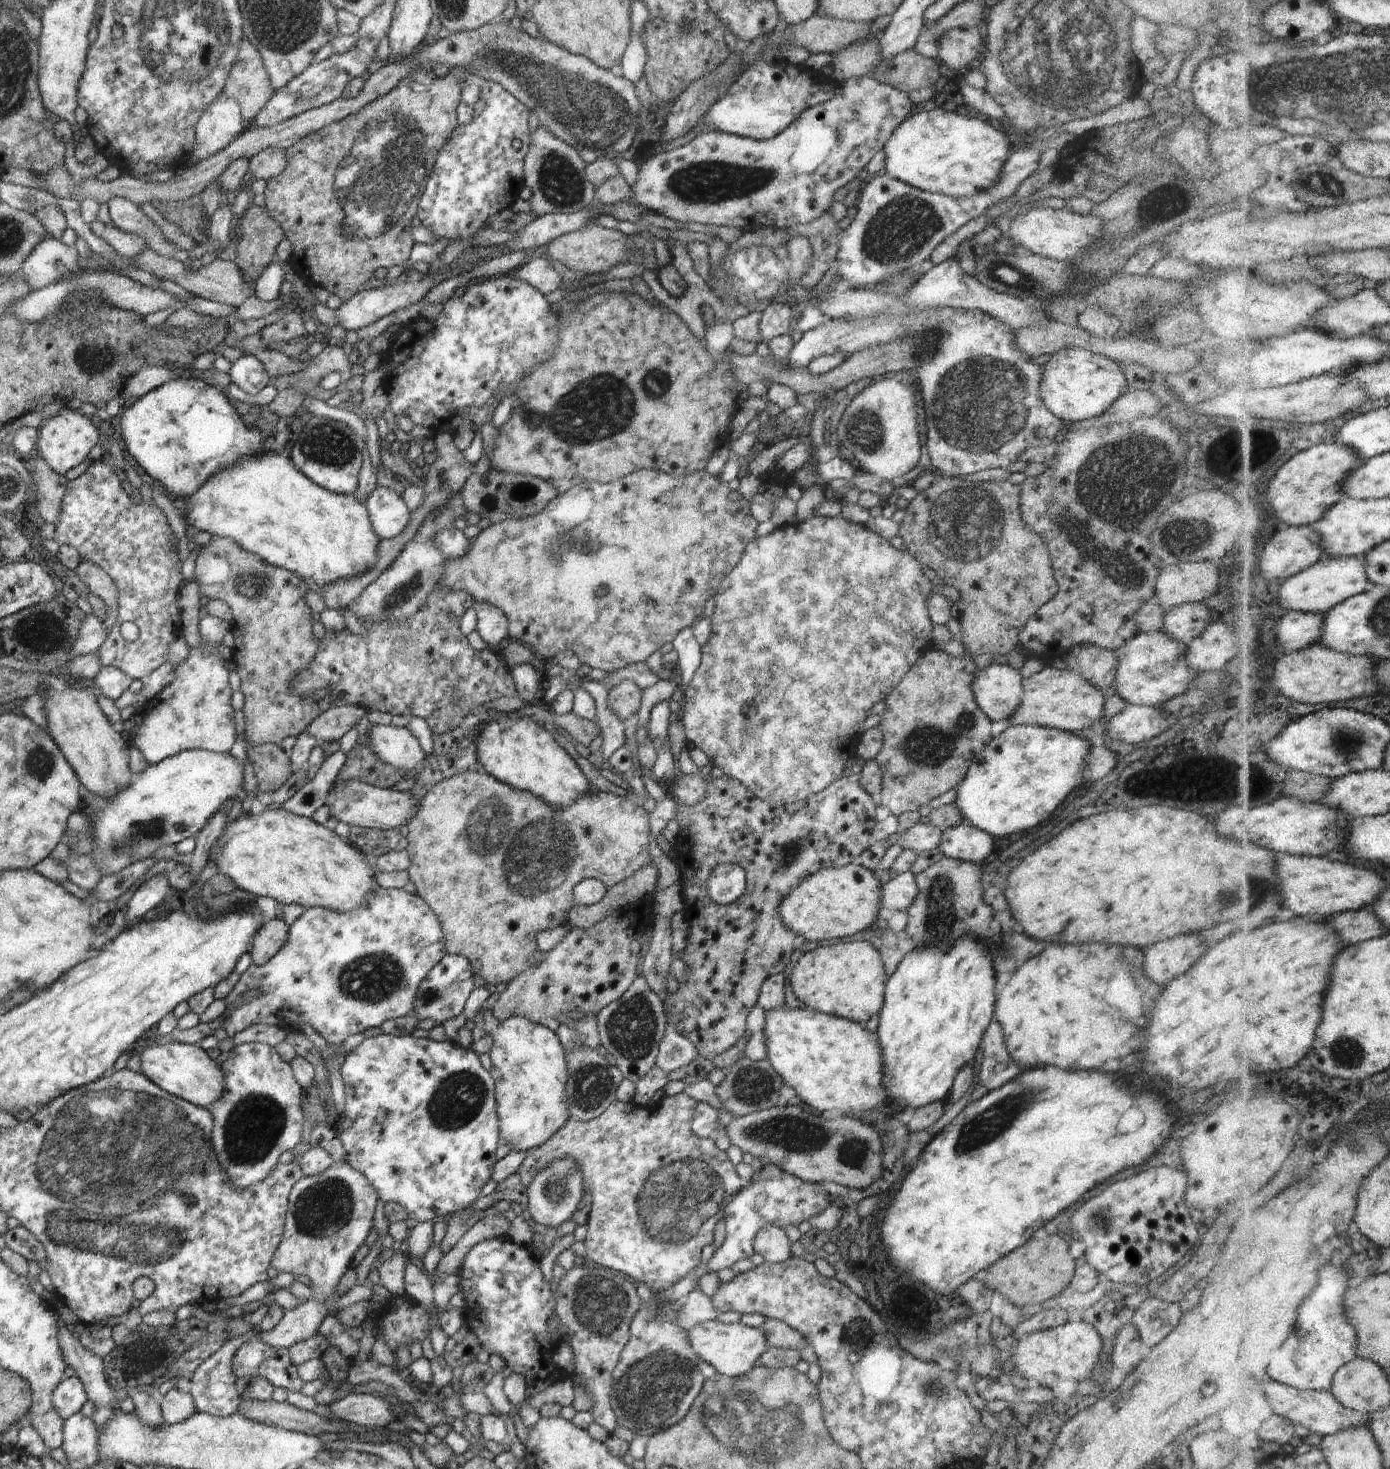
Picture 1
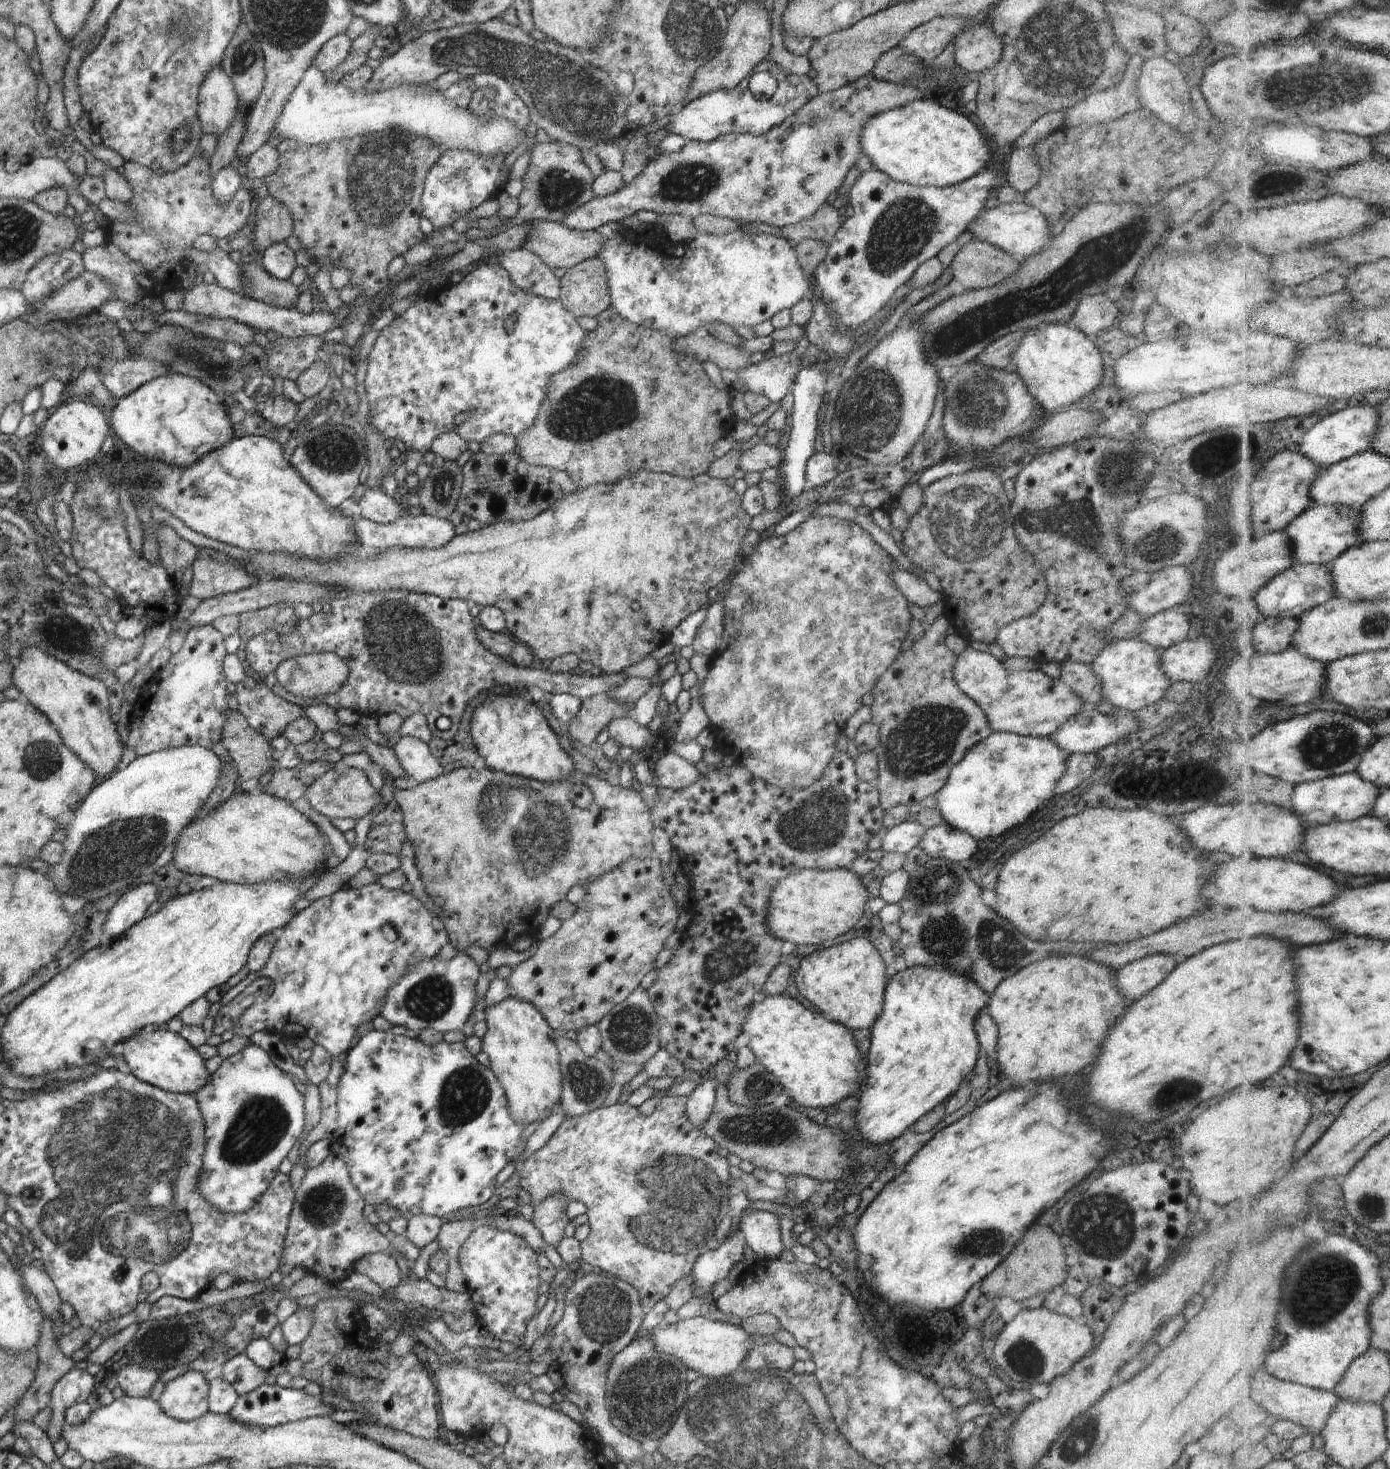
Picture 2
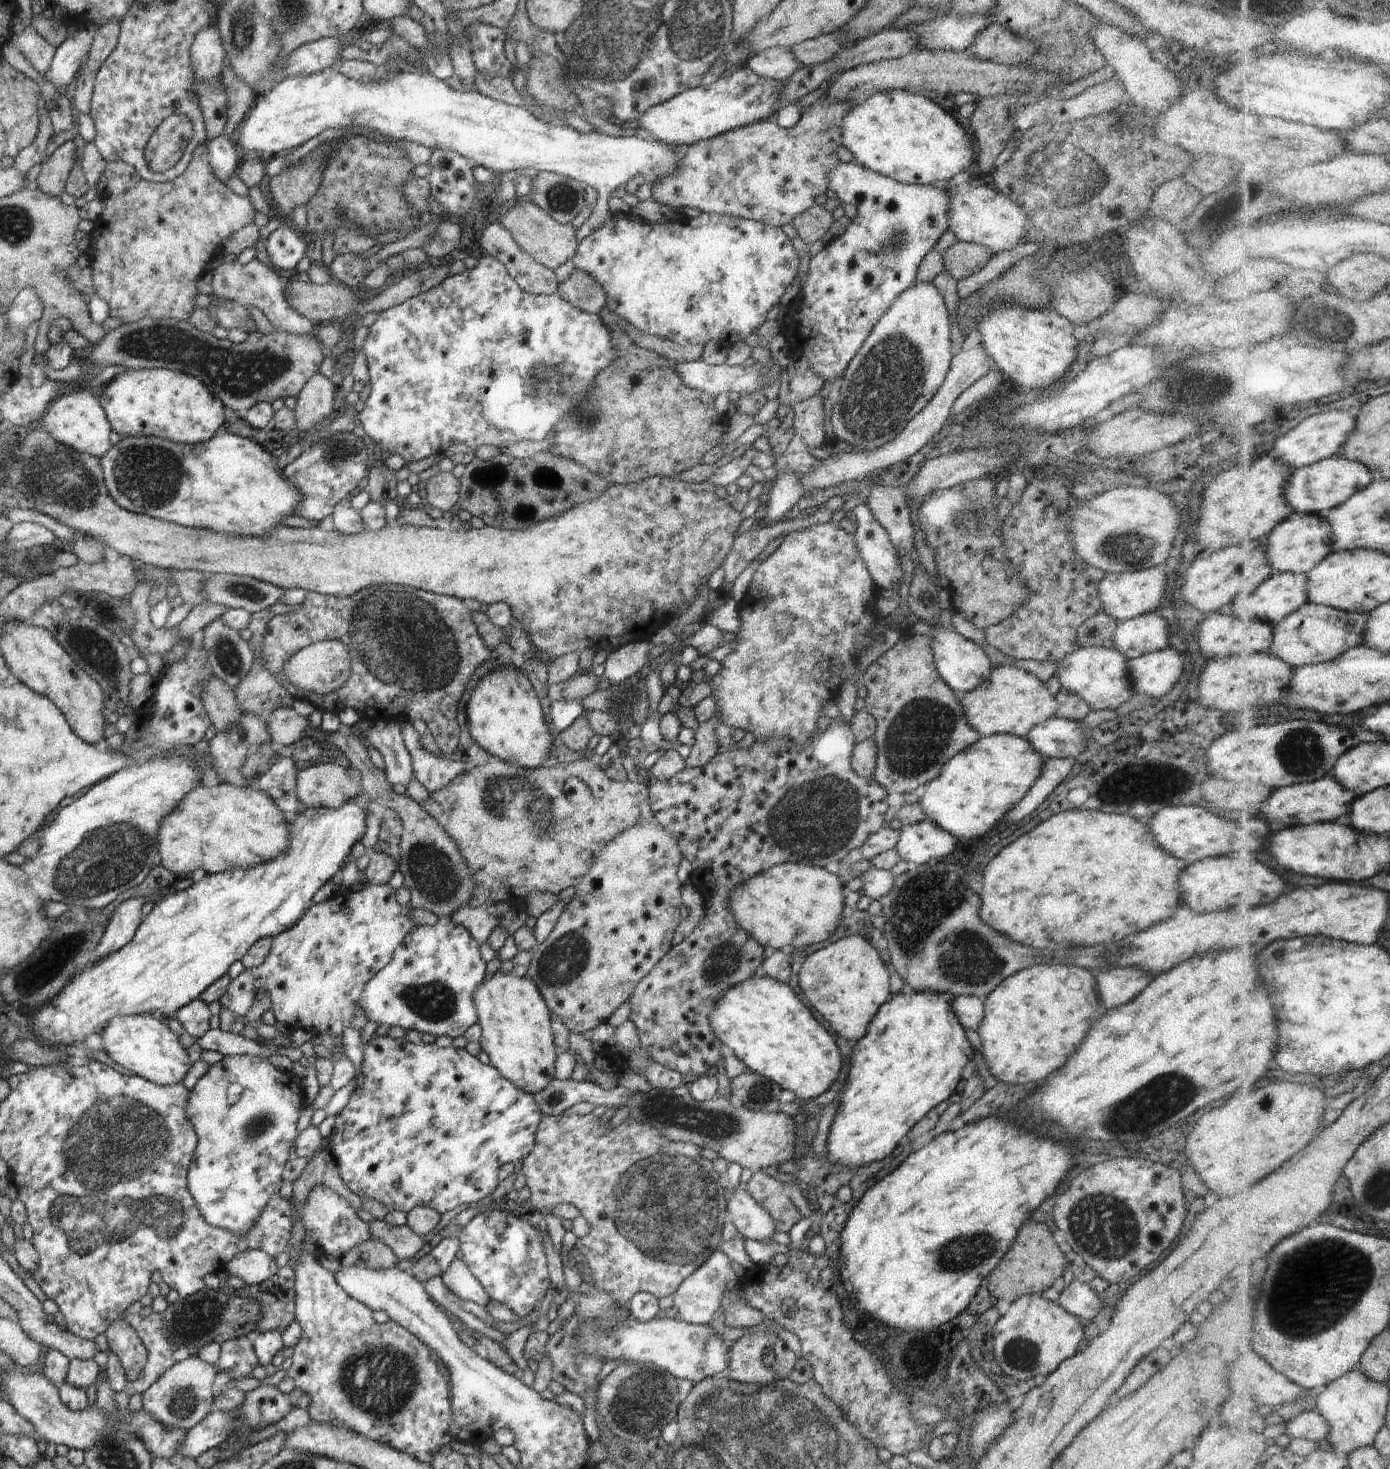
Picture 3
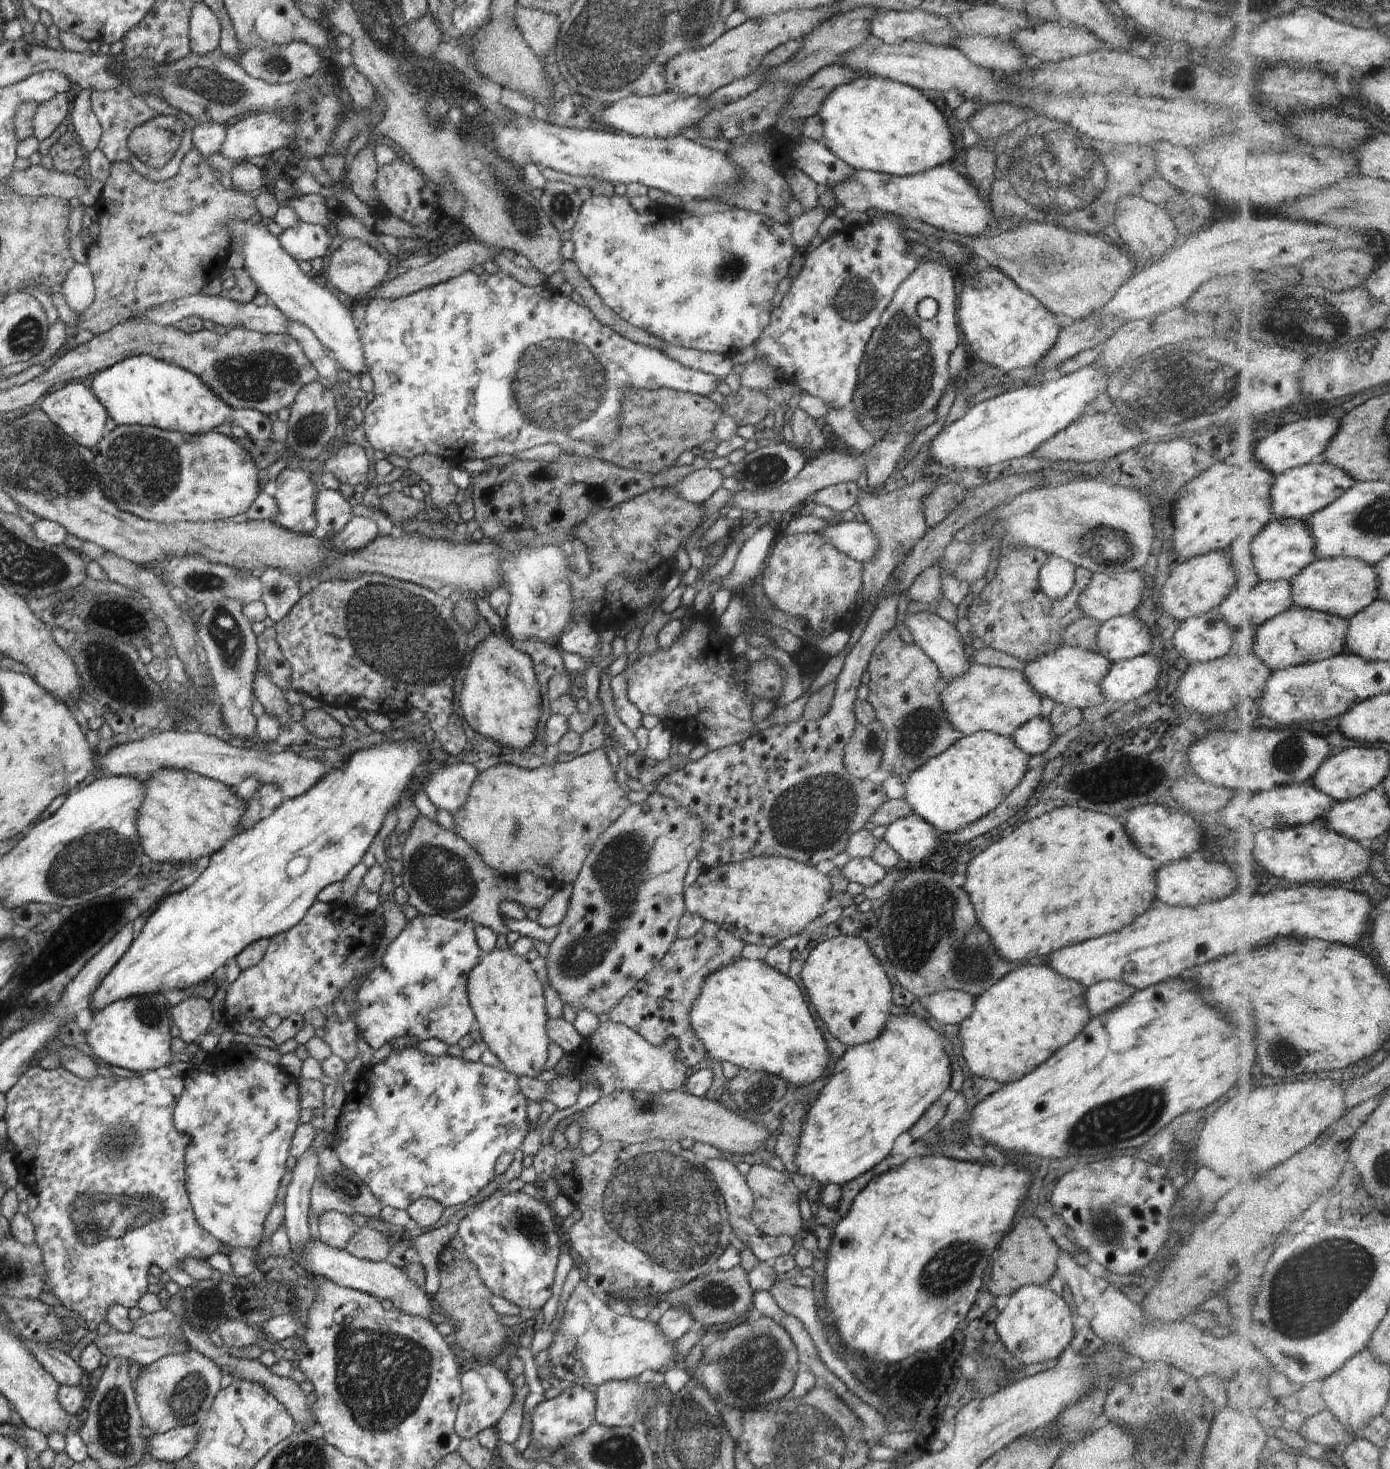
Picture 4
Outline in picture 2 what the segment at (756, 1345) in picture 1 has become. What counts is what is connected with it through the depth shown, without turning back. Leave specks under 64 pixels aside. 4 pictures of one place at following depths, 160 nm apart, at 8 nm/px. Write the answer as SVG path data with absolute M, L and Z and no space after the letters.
M706 1317L680 1319L676 1324L652 1331L655 1347L667 1355L678 1357L689 1369L710 1377L725 1377L744 1364L753 1338L740 1326L721 1323Z

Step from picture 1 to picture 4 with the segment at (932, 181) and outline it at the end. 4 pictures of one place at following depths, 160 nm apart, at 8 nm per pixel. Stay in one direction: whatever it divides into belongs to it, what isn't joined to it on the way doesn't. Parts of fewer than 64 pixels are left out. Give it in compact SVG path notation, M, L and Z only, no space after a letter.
M861 75L848 84L842 84L828 94L816 115L822 124L825 146L852 169L890 176L912 176L934 166L951 164L952 158L959 151L959 148L954 147L946 115L939 112L933 100L928 100L920 90L912 86L889 79Z

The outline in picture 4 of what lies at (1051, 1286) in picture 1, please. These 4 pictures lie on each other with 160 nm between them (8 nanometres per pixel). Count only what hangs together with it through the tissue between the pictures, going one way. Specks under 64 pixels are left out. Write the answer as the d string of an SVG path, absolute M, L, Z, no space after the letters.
M1026 1215L1020 1218L1005 1236L1001 1246L995 1250L991 1264L989 1291L995 1296L1009 1296L1024 1285L1046 1286L1057 1270L1060 1247L1048 1236L1045 1225L1040 1219Z

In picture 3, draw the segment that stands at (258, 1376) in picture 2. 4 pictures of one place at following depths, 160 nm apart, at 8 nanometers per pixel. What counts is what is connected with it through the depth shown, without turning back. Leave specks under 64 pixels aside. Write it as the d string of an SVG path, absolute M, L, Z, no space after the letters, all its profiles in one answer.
M246 1336L224 1341L221 1344L221 1355L214 1366L216 1370L226 1372L229 1380L241 1382L243 1378L252 1377L252 1370L258 1363L251 1339Z

